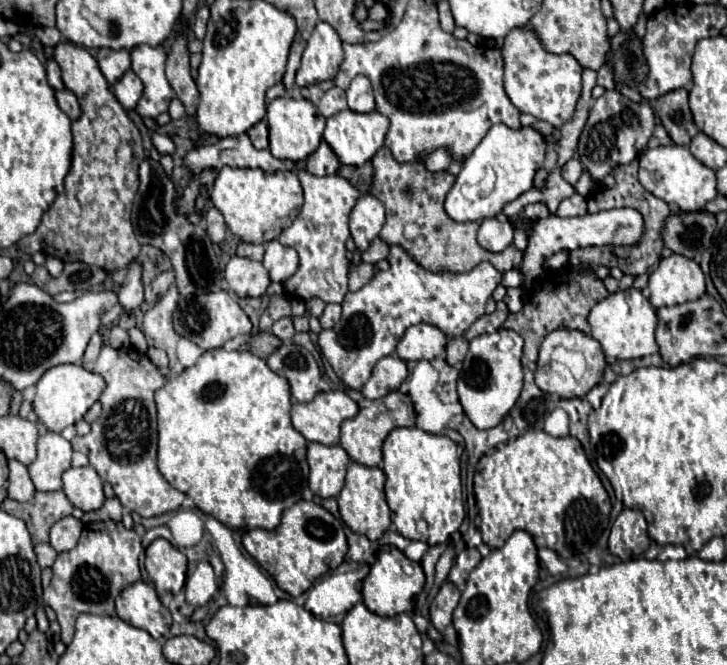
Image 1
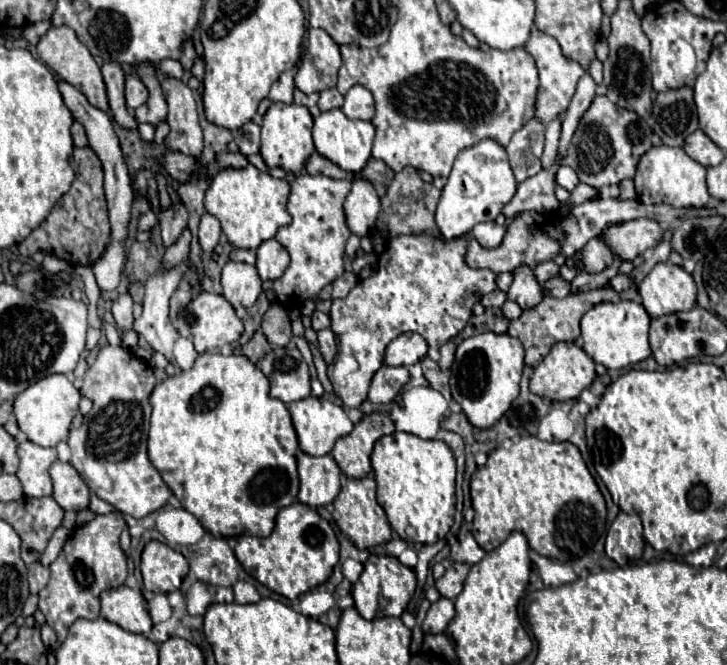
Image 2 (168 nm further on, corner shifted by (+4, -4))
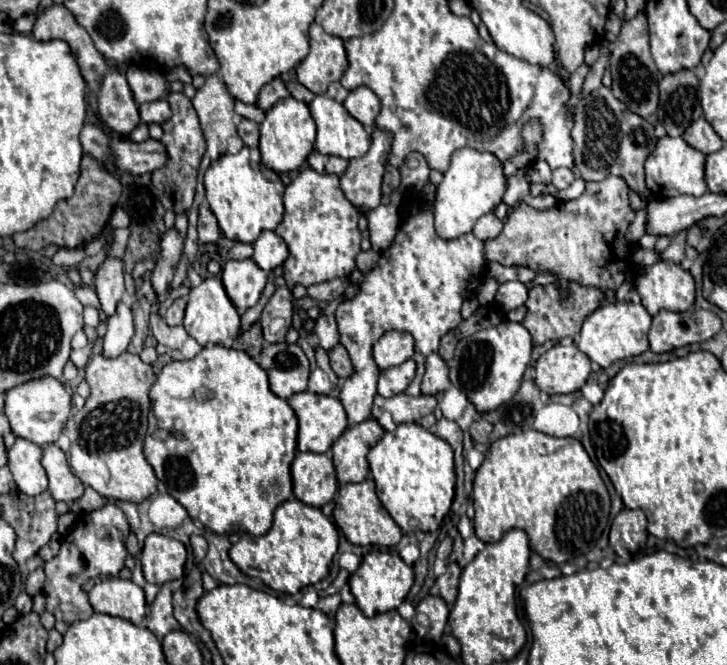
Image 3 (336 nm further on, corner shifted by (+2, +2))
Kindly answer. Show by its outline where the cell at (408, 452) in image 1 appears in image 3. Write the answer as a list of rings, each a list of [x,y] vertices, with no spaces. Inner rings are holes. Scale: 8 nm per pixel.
[[[399,424],[393,432],[385,432],[385,436],[369,450],[367,462],[371,468],[371,476],[377,486],[377,496],[385,510],[391,514],[391,518],[401,526],[403,532],[435,532],[443,520],[443,516],[449,512],[455,492],[455,466],[453,466],[453,450],[451,446],[423,428],[421,424]]]

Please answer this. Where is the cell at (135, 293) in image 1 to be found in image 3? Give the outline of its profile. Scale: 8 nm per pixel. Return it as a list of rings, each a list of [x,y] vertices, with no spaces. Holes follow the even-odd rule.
[[[123,302],[117,304],[117,312],[109,318],[107,334],[103,336],[103,350],[105,358],[117,358],[127,350],[127,344],[133,338],[133,314],[131,308]]]

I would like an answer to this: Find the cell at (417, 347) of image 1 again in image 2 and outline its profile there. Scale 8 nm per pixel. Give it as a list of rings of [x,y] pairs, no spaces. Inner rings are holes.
[[[405,332],[397,336],[385,350],[387,366],[411,366],[427,356],[427,342],[421,334]]]

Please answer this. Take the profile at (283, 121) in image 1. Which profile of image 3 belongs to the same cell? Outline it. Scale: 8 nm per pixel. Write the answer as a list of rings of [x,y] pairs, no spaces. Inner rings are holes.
[[[289,96],[277,102],[271,110],[267,110],[265,120],[261,122],[261,156],[263,156],[263,164],[269,170],[283,174],[303,168],[307,156],[313,150],[313,144],[315,144],[315,122],[307,104]]]

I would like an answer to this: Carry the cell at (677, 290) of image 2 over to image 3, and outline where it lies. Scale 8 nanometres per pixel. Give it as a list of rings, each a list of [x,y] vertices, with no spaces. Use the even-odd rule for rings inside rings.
[[[669,260],[645,266],[635,278],[635,288],[651,316],[659,310],[685,312],[693,308],[695,302],[693,276]]]

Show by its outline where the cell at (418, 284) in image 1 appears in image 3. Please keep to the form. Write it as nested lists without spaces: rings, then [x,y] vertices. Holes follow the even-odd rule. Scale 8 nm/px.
[[[421,210],[419,214],[407,218],[405,224],[401,224],[393,244],[381,254],[379,264],[365,276],[365,282],[359,286],[357,296],[353,300],[341,302],[335,312],[339,334],[341,334],[341,344],[347,348],[353,368],[355,368],[355,374],[343,382],[341,396],[339,396],[351,426],[365,422],[371,416],[373,398],[377,394],[379,368],[373,362],[373,354],[371,354],[373,344],[385,332],[401,330],[401,332],[409,332],[415,336],[415,352],[419,352],[423,356],[437,352],[439,340],[461,322],[461,314],[459,314],[461,304],[469,294],[477,292],[481,278],[485,274],[485,264],[487,264],[487,260],[483,254],[483,240],[477,240],[473,234],[465,234],[455,240],[439,238],[433,228],[431,210]]]

